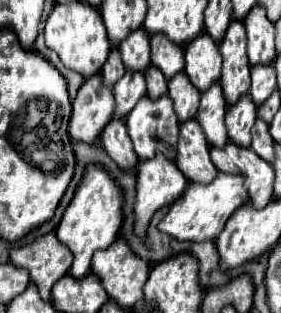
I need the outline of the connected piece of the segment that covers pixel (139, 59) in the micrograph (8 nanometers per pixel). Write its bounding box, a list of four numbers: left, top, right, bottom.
[119,28,149,72]

